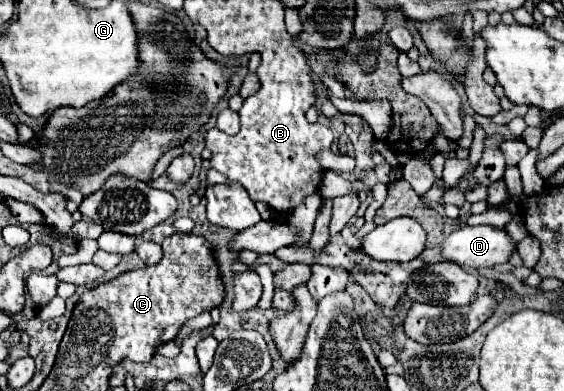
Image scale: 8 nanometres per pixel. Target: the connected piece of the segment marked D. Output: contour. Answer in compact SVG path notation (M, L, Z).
M461 224L441 240L441 256L469 268L491 268L495 264L503 264L509 260L513 250L515 244L507 232L493 226Z

